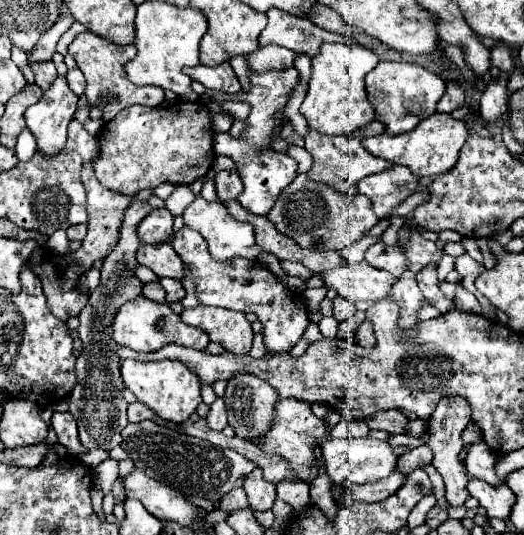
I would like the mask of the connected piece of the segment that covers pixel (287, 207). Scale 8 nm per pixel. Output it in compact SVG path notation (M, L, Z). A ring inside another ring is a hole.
M296 175L296 179L280 193L276 205L266 217L280 233L294 239L300 247L316 251L342 251L344 247L360 241L380 221L372 211L368 197L344 197L324 183L308 179L308 175Z

